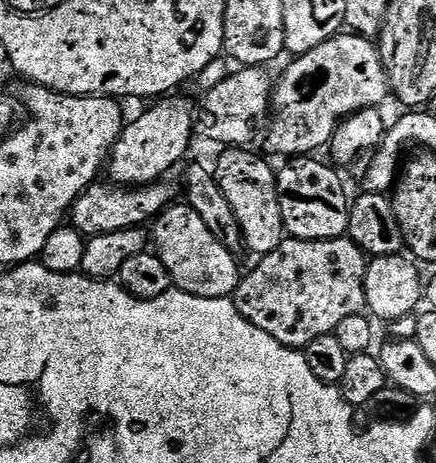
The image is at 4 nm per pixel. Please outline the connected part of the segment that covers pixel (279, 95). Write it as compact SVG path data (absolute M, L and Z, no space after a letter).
M349 31L335 35L309 50L296 56L283 73L280 81L272 90L271 120L267 127L267 147L269 150L285 155L281 157L305 157L314 154L315 150L332 142L337 126L344 118L349 118L356 111L368 110L380 106L390 96L389 75L382 63L378 46L370 38Z

